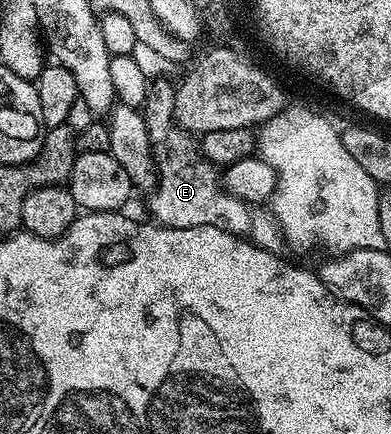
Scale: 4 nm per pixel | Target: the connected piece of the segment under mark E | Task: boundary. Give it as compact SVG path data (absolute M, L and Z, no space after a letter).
M167 77L152 78L147 89L147 102L141 108L149 129L157 176L150 192L150 218L164 227L223 227L229 233L250 239L266 251L278 252L285 240L274 215L262 206L231 195L221 182L220 168L203 155L196 136L175 122L175 90Z

